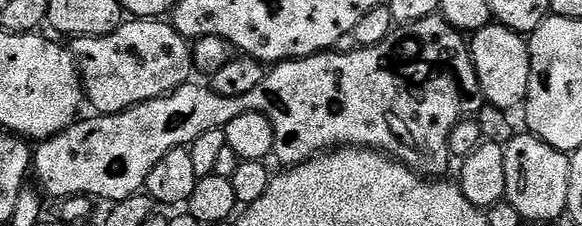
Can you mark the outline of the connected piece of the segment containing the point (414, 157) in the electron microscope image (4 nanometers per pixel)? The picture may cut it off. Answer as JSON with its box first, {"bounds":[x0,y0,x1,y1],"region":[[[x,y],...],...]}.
{"bounds":[34,16,485,204],"region":[[[433,16],[423,18],[417,22],[411,22],[409,26],[400,26],[393,29],[392,34],[386,36],[386,40],[382,40],[382,44],[348,48],[343,52],[311,54],[309,58],[291,58],[288,62],[275,63],[265,73],[262,84],[258,84],[258,88],[253,88],[251,92],[246,92],[246,96],[222,96],[218,92],[211,90],[207,85],[195,86],[195,84],[189,84],[187,86],[180,86],[173,94],[167,94],[165,98],[146,100],[142,104],[131,106],[129,110],[124,110],[120,114],[91,116],[92,118],[86,119],[85,122],[77,120],[68,129],[62,131],[61,134],[55,134],[53,138],[41,141],[35,147],[34,178],[40,181],[40,184],[38,184],[39,189],[48,198],[50,196],[56,198],[55,200],[63,200],[65,198],[87,196],[93,200],[105,198],[108,204],[115,204],[126,200],[130,196],[141,193],[147,187],[150,172],[154,172],[154,164],[158,164],[158,160],[162,160],[162,156],[166,156],[166,152],[185,149],[191,146],[194,140],[198,140],[198,136],[202,136],[206,132],[223,130],[224,127],[230,124],[230,120],[234,120],[234,116],[242,116],[246,112],[258,112],[262,116],[266,116],[266,120],[270,120],[270,124],[274,128],[274,140],[276,141],[274,158],[277,158],[281,162],[281,167],[291,168],[293,166],[300,166],[303,162],[308,162],[311,158],[315,158],[325,152],[331,152],[337,148],[367,148],[369,150],[379,150],[380,153],[387,154],[390,158],[395,158],[397,162],[400,162],[404,166],[409,166],[415,174],[421,175],[425,179],[436,180],[441,176],[447,175],[444,173],[448,170],[448,162],[450,163],[450,155],[448,153],[450,132],[454,132],[454,128],[459,122],[464,121],[465,118],[479,114],[480,108],[483,105],[485,105],[484,96],[480,93],[478,72],[472,63],[472,51],[469,39],[461,34],[459,30],[453,28],[445,18]]]}

